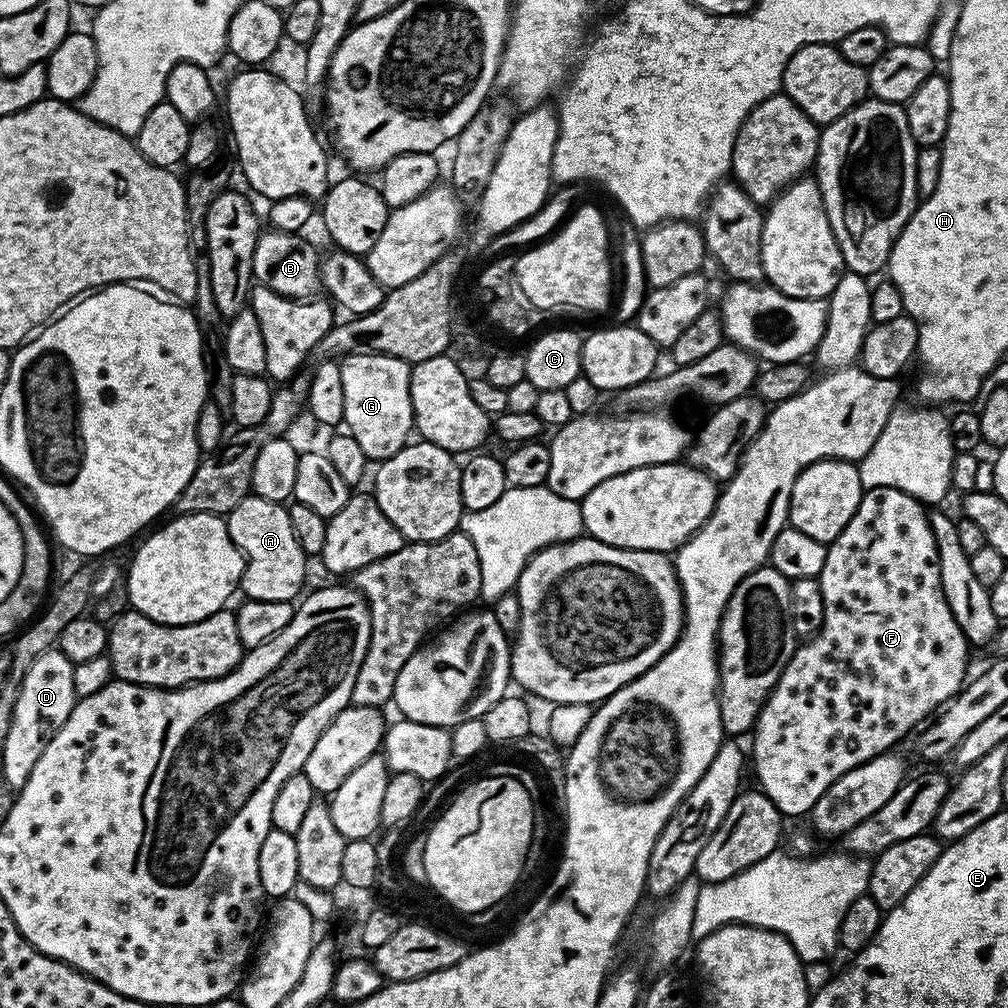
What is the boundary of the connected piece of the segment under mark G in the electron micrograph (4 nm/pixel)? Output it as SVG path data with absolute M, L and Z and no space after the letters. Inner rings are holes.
M354 353L339 361L342 391L346 394L344 424L362 446L369 461L379 462L398 454L414 432L414 410L410 396L412 370L408 362L378 353Z

